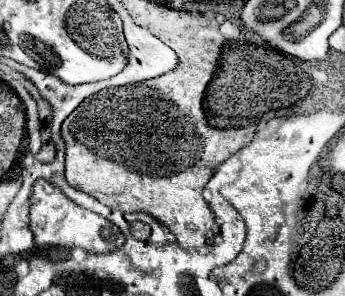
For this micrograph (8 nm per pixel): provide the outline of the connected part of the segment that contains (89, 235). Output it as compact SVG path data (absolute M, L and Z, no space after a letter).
M40 179L32 187L30 195L30 231L34 233L34 245L44 249L44 247L82 247L88 253L110 253L116 251L124 245L124 235L116 225L110 221L104 221L104 217L78 207L72 203L68 197L62 195L62 191Z

